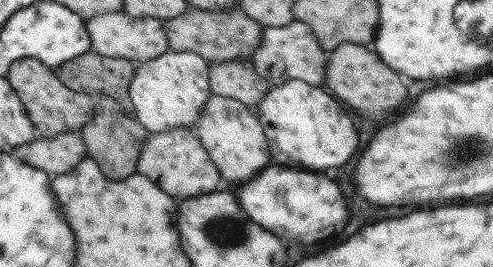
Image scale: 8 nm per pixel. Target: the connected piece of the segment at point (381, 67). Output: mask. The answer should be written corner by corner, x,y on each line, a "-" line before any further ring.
343,43
333,51
331,59
328,59
325,83
353,107
369,109
371,113
383,111
379,113
383,117
389,115
389,109
399,107
407,97
407,87
401,85
399,75
391,67
387,67
377,53
371,53
365,47
353,43

